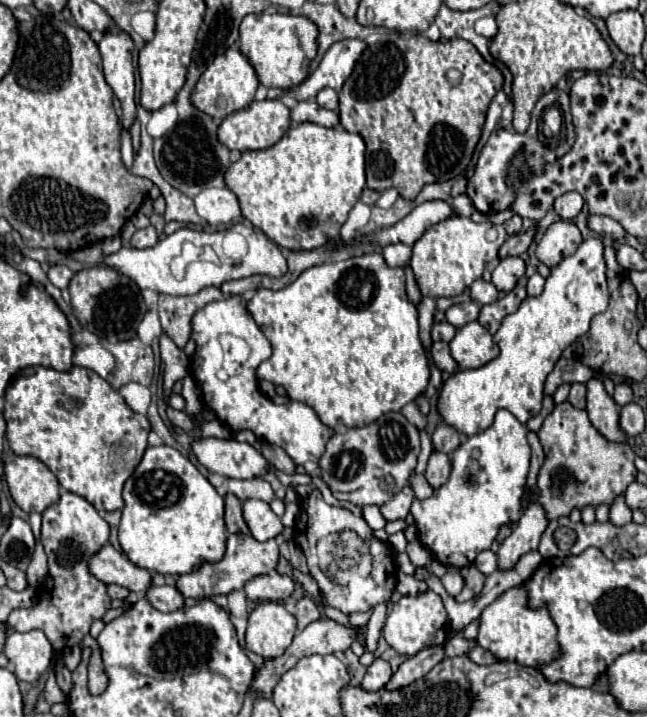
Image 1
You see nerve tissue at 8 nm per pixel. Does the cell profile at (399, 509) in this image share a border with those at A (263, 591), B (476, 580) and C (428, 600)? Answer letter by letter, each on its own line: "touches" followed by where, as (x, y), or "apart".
A: apart
B: apart
C: apart

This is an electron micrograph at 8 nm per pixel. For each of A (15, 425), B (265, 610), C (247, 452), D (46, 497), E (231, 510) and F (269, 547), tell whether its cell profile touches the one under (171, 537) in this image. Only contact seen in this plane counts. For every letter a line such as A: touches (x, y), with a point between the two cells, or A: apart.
A: touches (130, 475)
B: apart
C: touches (194, 462)
D: apart
E: touches (223, 516)
F: touches (209, 562)

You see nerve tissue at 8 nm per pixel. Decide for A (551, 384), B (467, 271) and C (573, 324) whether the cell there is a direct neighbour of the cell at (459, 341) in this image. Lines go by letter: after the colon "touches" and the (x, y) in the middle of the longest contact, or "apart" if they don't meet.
A: apart
B: apart
C: touches (487, 361)

